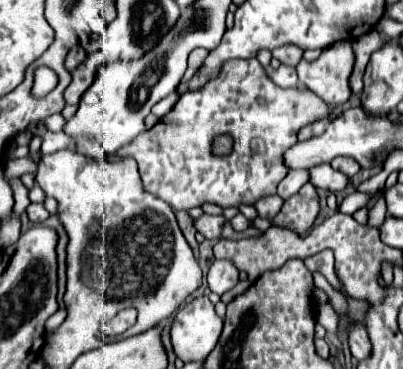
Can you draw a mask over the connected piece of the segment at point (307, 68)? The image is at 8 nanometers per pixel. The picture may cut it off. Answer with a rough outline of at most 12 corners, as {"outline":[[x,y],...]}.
{"outline":[[351,43],[301,59],[299,81],[329,107],[351,97]]}

